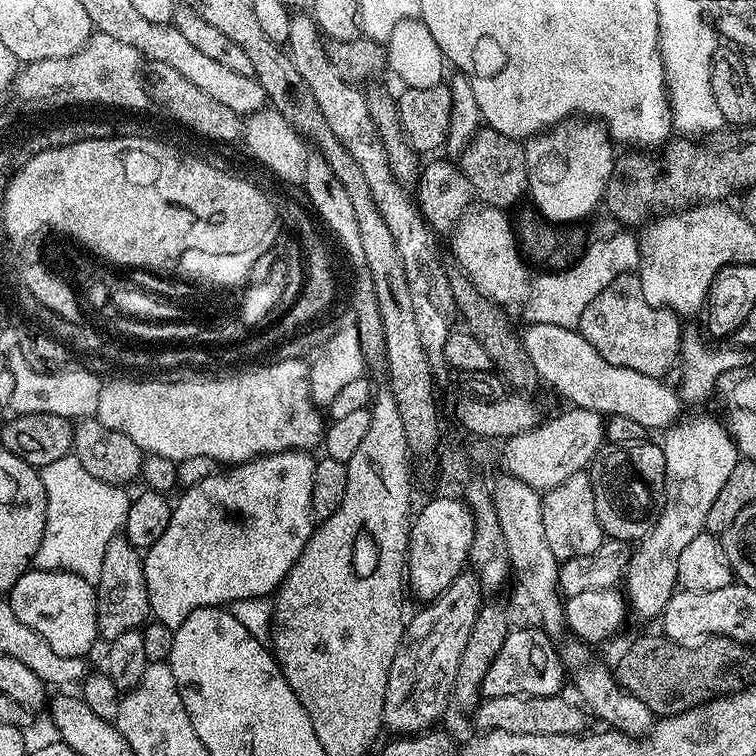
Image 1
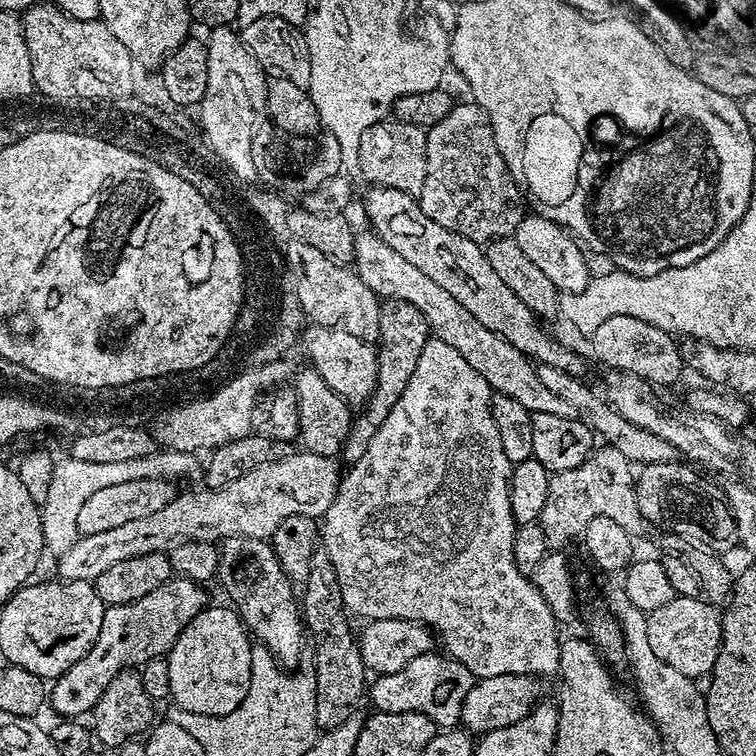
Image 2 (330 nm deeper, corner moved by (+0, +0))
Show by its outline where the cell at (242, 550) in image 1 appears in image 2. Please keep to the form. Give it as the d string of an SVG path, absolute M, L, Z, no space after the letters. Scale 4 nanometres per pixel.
M180 574L129 604L107 605L102 618L102 630L98 630L98 638L90 650L86 650L78 662L51 681L50 708L52 704L53 710L60 712L56 714L91 713L102 690L117 673L171 652L172 643L179 638L182 630L209 603L207 594L200 588L203 587L197 581Z

